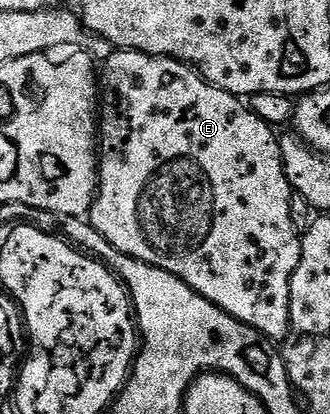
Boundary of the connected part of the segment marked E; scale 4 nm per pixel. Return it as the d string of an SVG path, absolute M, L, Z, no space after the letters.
M123 49L113 50L109 59L103 60L102 74L98 79L99 86L102 88L102 102L98 107L98 190L96 193L96 202L93 203L90 212L90 222L92 228L110 245L114 245L122 253L126 253L132 259L141 259L144 263L149 263L152 267L161 267L163 271L169 271L171 275L177 275L181 281L190 285L200 295L206 297L210 302L221 307L226 313L230 313L235 319L238 319L250 325L255 331L260 332L266 339L273 341L283 341L288 335L288 328L292 325L292 278L300 264L300 240L301 232L294 229L292 220L292 196L294 194L292 186L288 184L288 178L284 172L284 162L280 152L280 140L277 132L266 121L262 121L252 112L251 106L241 96L231 95L222 89L218 89L214 84L208 83L201 77L189 64L181 63L178 59L169 59L163 55L147 55L141 51L125 51Z

